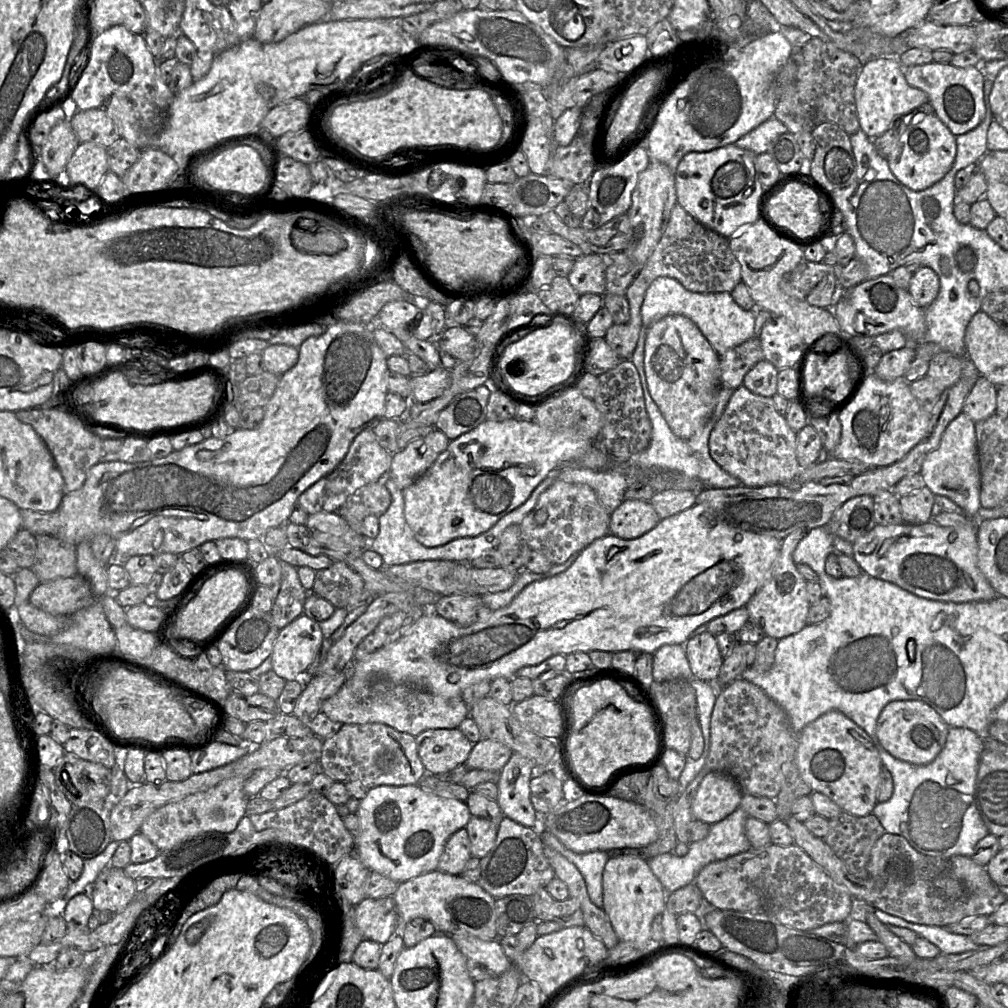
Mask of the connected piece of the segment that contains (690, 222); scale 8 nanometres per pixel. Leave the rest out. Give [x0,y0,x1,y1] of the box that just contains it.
[604,203,742,359]

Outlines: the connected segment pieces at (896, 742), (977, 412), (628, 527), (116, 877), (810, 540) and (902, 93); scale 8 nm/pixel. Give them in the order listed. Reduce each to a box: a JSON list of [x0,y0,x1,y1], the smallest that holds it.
[[876,700,949,765],[962,376,997,423],[609,499,659,539],[92,864,136,912],[793,525,835,573],[854,57,928,139]]

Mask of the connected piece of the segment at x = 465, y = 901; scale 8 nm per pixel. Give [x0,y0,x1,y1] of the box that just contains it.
[392,870,499,941]

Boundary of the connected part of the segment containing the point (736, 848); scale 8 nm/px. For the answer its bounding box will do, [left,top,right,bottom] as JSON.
[646,807,752,898]

